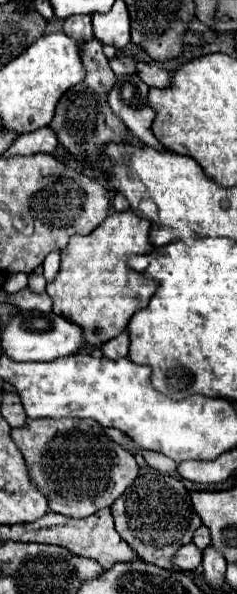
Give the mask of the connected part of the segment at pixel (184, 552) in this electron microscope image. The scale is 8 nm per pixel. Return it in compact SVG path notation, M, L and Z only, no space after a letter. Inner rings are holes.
M187 543L177 551L175 565L181 571L193 571L193 569L197 569L201 565L201 551L195 547L195 543Z

